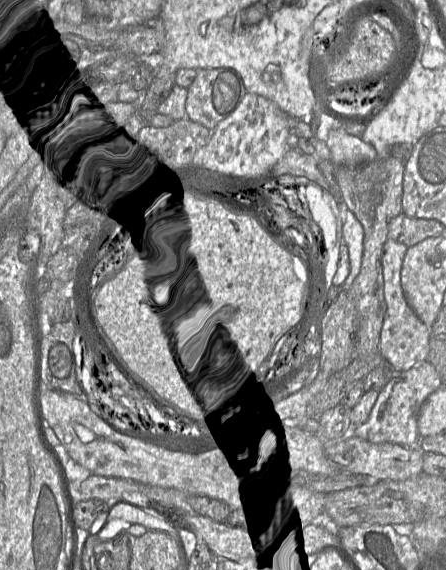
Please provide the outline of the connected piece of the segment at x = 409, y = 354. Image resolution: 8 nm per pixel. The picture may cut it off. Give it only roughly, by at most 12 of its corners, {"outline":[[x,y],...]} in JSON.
{"outline":[[388,238],[381,258],[386,312],[379,353],[398,373],[426,361],[429,328],[408,305],[407,247]]}

